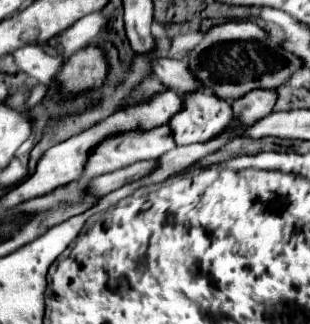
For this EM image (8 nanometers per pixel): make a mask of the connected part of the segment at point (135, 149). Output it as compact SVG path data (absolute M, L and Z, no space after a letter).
M168 123L160 125L160 127L154 127L154 129L148 129L148 131L128 131L128 133L116 133L114 137L106 137L102 139L98 145L94 145L94 149L88 153L88 161L84 165L84 173L82 177L84 179L94 179L102 173L112 173L116 169L122 169L126 165L132 165L136 161L144 161L144 159L158 159L162 157L166 151L174 149L174 139L172 139L172 133L170 133L170 127Z

